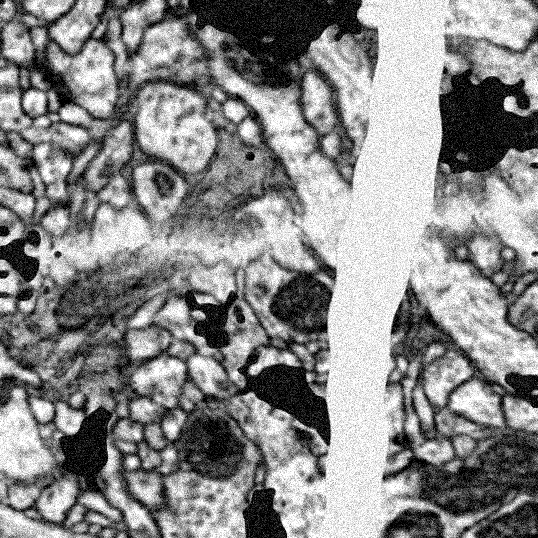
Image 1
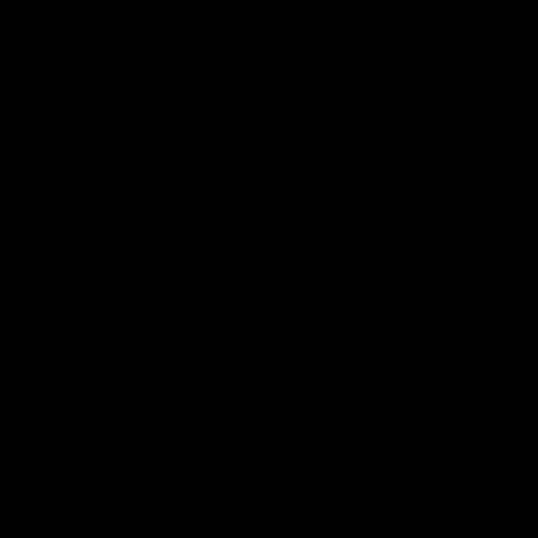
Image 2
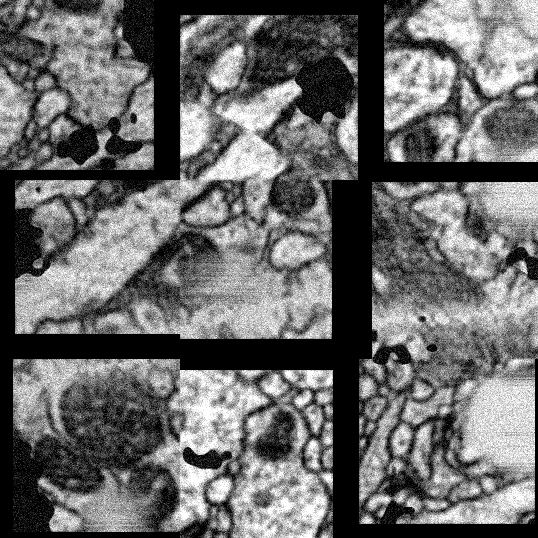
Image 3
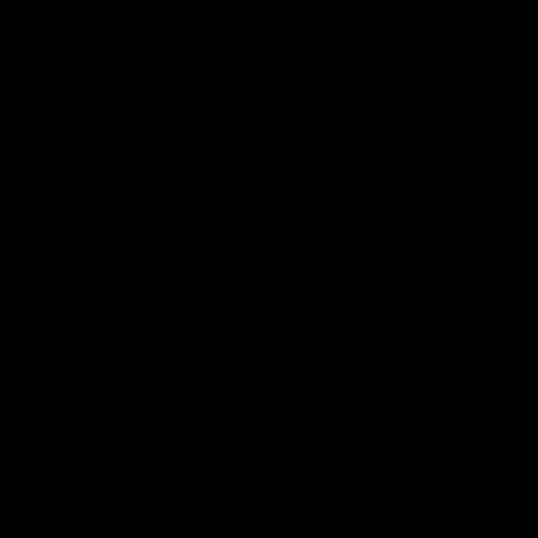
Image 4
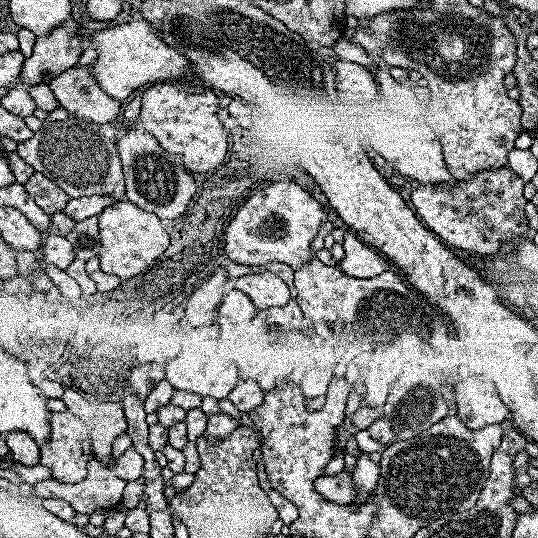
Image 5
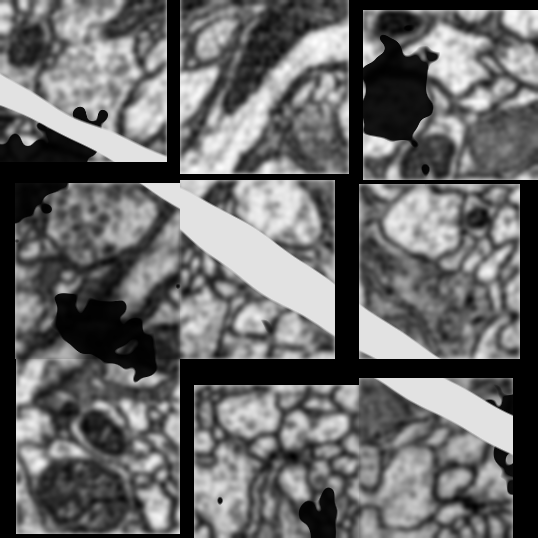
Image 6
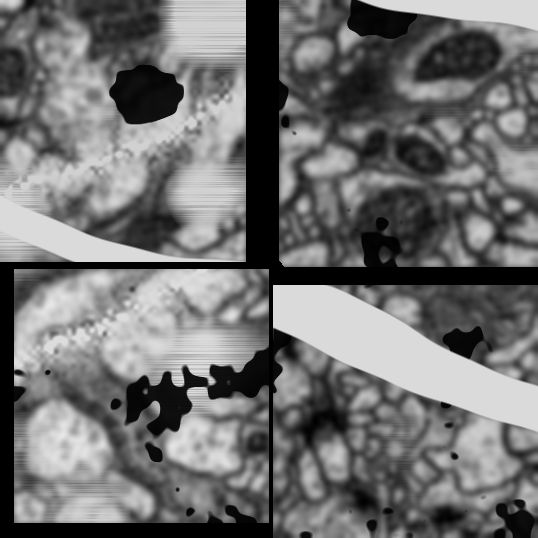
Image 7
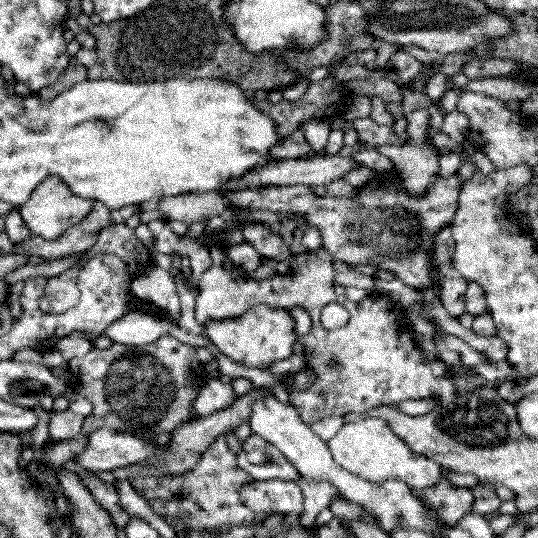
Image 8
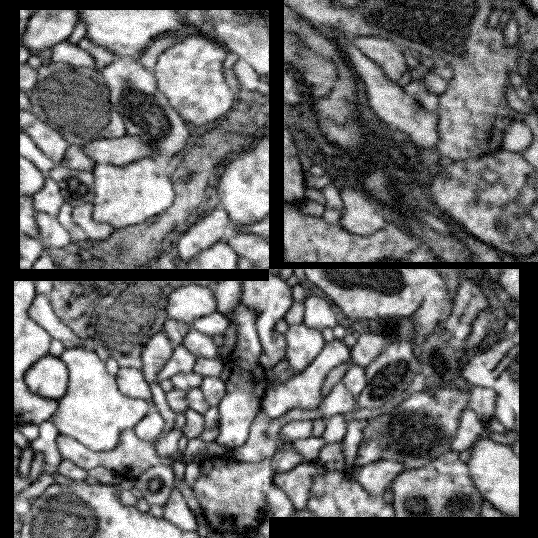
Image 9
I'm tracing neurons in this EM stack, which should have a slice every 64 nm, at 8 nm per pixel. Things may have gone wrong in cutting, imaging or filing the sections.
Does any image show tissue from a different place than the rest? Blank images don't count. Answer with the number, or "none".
8

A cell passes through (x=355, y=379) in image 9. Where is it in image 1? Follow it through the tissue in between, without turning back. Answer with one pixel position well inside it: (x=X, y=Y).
(x=462, y=445)

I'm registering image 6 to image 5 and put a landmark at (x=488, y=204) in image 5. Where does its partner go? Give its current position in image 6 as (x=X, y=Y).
(x=87, y=207)

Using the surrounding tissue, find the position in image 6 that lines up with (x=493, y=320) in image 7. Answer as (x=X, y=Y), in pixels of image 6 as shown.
(x=436, y=347)

